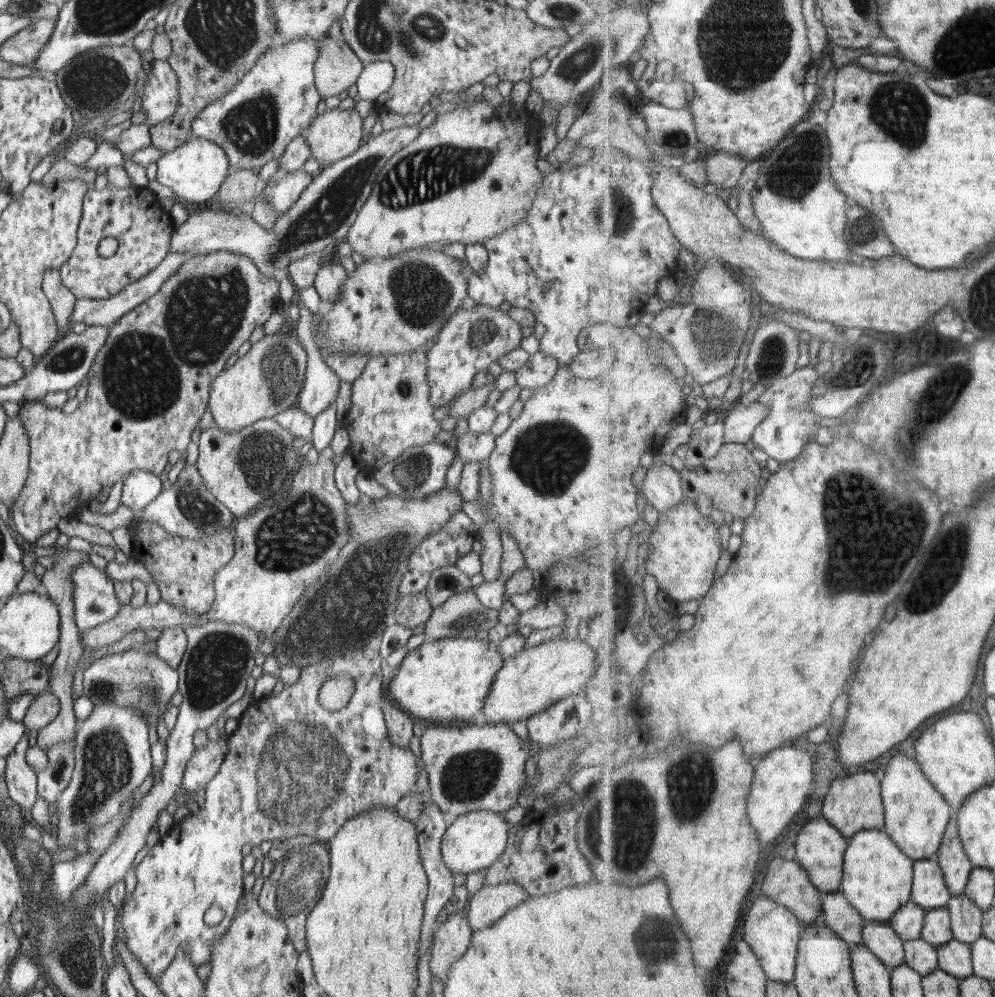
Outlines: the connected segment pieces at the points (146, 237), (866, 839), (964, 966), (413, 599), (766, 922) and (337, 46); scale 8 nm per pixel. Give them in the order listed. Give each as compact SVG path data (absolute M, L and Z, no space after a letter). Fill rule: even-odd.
M110 184L104 190L89 187L83 200L77 244L70 259L59 270L60 280L76 299L108 299L127 284L148 275L166 258L174 230L170 212L162 208L156 194L148 187L118 188ZM104 238L118 241L118 250L109 258L102 258L97 252Z
M871 829L851 837L845 862L846 876L841 892L871 922L887 922L914 898L915 866L912 858L884 829Z
M954 939L939 945L941 967L963 979L976 975L973 943Z
M424 592L404 595L395 610L396 624L411 630L424 624L432 613L433 607Z
M768 896L753 904L745 921L744 938L760 955L770 978L777 981L795 981L799 970L800 945L807 926L791 908Z
M328 35L317 41L321 48L314 67L317 91L326 99L338 96L354 86L363 62L344 41L336 41Z

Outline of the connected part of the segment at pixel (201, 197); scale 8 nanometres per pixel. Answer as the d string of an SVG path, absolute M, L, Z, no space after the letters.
M190 136L178 148L161 155L157 161L155 180L160 182L162 186L168 186L174 192L177 200L193 208L213 200L228 173L229 160L219 144L202 137Z

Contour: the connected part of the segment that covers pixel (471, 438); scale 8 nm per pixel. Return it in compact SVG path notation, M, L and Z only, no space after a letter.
M467 432L457 440L456 451L463 463L480 463L487 460L495 449L496 436L491 432Z

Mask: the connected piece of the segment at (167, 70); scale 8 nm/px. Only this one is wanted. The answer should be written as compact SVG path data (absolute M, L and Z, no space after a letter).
M155 60L152 63L151 70L147 76L144 85L144 94L142 97L141 109L146 113L146 123L150 125L158 124L163 120L170 118L179 105L178 79L176 73L172 70L167 60Z

